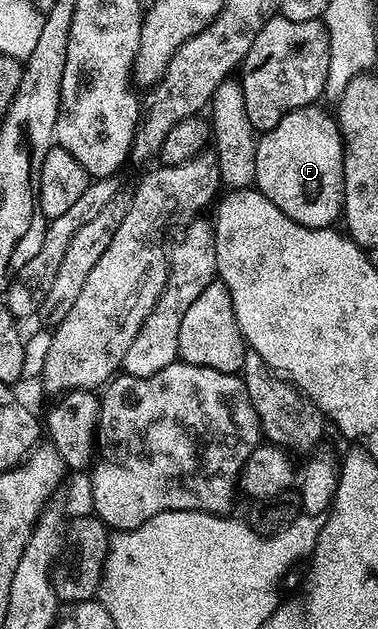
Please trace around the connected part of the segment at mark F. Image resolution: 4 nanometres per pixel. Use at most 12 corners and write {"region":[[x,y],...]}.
{"region":[[290,110],[256,141],[255,187],[294,222],[344,211],[331,111]]}

